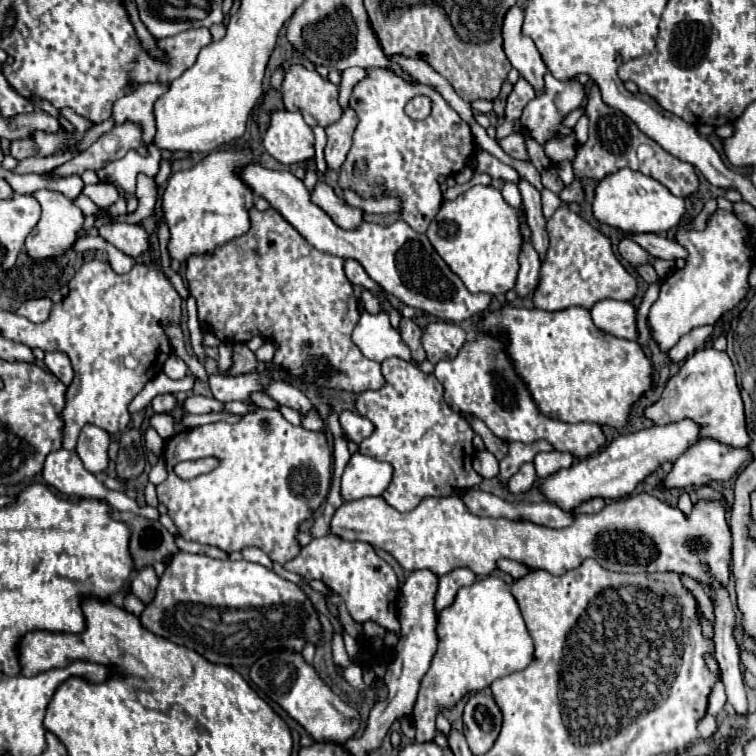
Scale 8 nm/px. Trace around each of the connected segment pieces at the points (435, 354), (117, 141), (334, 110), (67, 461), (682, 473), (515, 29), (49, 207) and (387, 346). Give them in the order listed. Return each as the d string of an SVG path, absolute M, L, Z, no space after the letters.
M434 320L422 328L422 346L426 358L436 364L440 360L452 360L466 342L466 332L452 322Z
M130 122L114 126L110 132L102 134L90 148L86 148L72 160L64 162L62 166L46 172L46 176L64 178L68 174L82 174L84 170L98 170L104 164L122 158L128 150L138 150L146 154L146 150L142 148L140 128Z
M292 64L286 70L282 82L284 108L290 112L300 112L310 126L330 126L340 116L338 88L322 78L316 70L308 70L302 64Z
M60 448L60 450L56 450L56 452L52 452L52 454L48 454L48 458L46 458L46 462L44 462L44 470L42 470L42 476L44 476L44 480L46 480L46 484L48 486L52 486L52 488L56 488L58 492L62 492L62 494L66 494L66 496L74 496L74 498L96 498L96 500L106 500L110 506L114 506L116 510L120 510L120 512L132 512L132 514L140 514L140 516L144 516L144 518L150 518L150 520L158 520L160 518L160 512L156 510L156 508L152 508L152 506L144 506L144 508L138 508L138 504L136 504L136 500L132 500L132 498L128 498L126 494L122 494L122 492L116 492L116 490L108 490L92 472L88 472L86 468L84 468L84 464L82 464L82 460L78 458L78 454L76 452L70 452L70 450L64 450L64 448Z
M702 438L696 446L690 446L688 450L684 450L684 454L672 464L672 470L662 478L662 488L674 490L690 490L694 486L702 486L708 484L712 480L728 480L730 476L734 476L738 472L738 468L750 458L750 450L738 450L732 446L724 446L712 438Z
M512 6L512 10L508 10L508 14L504 16L504 24L502 24L504 52L510 64L536 88L536 92L540 92L544 88L542 78L546 74L546 66L534 42L530 38L524 38L522 22L524 22L522 10L518 6Z
M36 190L32 192L32 196L38 200L42 214L38 224L32 228L32 232L26 238L26 250L32 258L50 258L50 256L60 256L66 250L72 248L74 240L76 240L76 232L82 228L84 220L82 220L82 212L80 208L76 208L72 204L72 200L68 200L64 194L56 192L56 190Z
M380 310L378 314L362 312L360 322L354 328L352 342L362 350L362 354L370 360L382 362L386 358L398 356L406 362L412 360L410 350L402 336L390 326L388 314Z

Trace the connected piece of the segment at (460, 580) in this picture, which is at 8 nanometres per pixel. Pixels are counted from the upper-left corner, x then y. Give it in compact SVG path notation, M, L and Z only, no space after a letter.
M456 568L448 574L444 574L440 578L440 586L438 586L438 594L436 594L436 612L440 612L442 608L450 606L458 588L462 586L470 586L476 580L476 574L472 574L472 570L468 568Z

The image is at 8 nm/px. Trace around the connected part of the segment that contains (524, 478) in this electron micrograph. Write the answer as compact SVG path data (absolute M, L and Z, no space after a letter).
M526 462L520 466L520 470L510 478L508 482L508 490L510 494L526 494L532 490L534 482L538 482L538 474L532 462Z

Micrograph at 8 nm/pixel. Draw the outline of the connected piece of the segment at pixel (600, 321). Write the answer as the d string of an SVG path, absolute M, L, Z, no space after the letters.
M596 302L596 306L590 308L590 314L598 330L616 338L636 340L636 308L632 306L632 302Z

